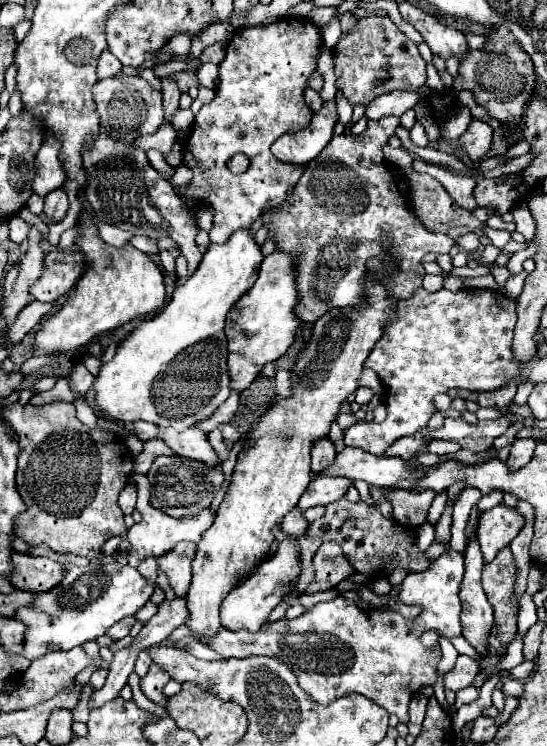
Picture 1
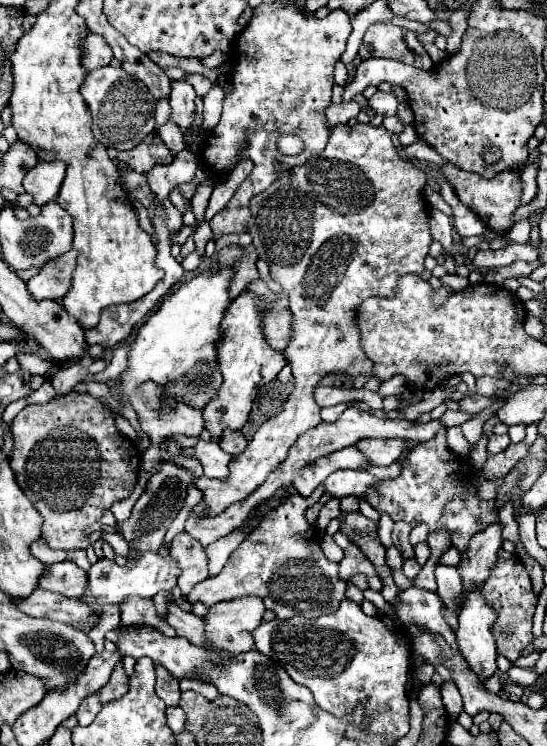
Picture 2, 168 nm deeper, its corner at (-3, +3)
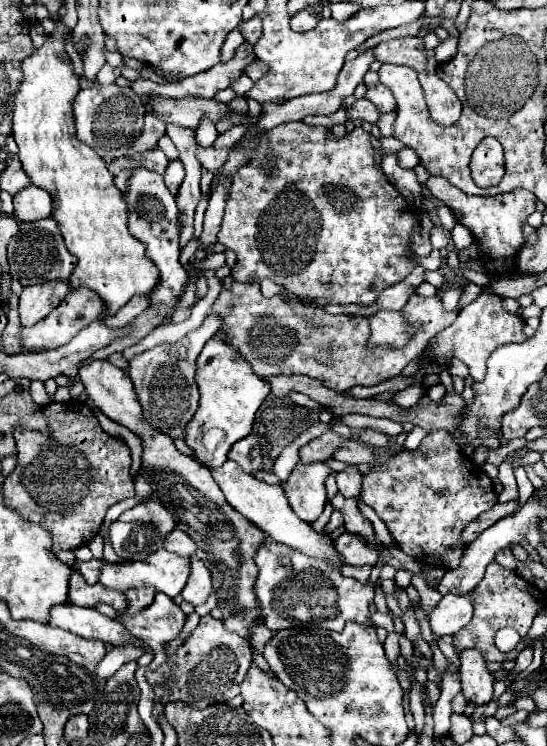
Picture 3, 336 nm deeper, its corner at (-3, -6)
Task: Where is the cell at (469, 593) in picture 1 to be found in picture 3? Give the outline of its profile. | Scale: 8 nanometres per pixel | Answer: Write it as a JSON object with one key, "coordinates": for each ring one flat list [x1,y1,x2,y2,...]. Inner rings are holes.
{"coordinates":[[467,649,461,653,461,693,471,705,487,705,493,699,493,675,485,667,485,659,479,651]]}

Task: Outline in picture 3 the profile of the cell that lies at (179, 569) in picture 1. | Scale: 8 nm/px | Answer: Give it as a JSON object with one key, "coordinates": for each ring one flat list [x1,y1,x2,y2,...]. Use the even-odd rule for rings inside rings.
{"coordinates":[[193,555,193,565,191,565,191,575,181,591,181,597,193,605,201,605,207,601,211,593,211,573,209,569]]}

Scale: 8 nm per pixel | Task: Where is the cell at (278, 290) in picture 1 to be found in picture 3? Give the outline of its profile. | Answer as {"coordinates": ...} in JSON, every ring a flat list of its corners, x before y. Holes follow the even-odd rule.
{"coordinates":[[217,333,207,341,197,357,195,381,199,385,199,409,185,427,185,445,193,449,195,457,215,469,227,461,231,445,251,433,255,413,269,395,269,383,249,369,249,363,239,353,225,345,225,335]]}

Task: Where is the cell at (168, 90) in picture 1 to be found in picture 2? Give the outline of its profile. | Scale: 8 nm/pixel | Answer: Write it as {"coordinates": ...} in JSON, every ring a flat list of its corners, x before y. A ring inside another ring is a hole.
{"coordinates":[[167,118,167,122,157,130,157,134,165,140,165,144,169,144,169,148,173,148,175,154,177,154,181,148,185,148,181,126,179,126,173,118]]}

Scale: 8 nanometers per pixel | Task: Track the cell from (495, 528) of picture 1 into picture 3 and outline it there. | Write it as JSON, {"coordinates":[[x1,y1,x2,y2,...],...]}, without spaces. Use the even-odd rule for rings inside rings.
{"coordinates":[[447,593,429,615,435,641,439,641,445,635,455,635,471,621,471,617,473,617,473,593,469,595]]}

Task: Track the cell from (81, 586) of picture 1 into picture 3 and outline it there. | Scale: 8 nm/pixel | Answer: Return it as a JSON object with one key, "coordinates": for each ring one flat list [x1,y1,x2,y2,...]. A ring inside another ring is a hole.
{"coordinates":[[157,549,157,553,149,555,149,561,135,561,135,563,125,563,125,565,105,563,105,567,101,571,101,583,105,587,117,589,117,591,127,591,133,585,147,583,147,585,153,585,157,591,161,591,161,593,165,593,169,597,175,597,175,595,179,595,183,591,183,587,187,583,187,577,191,573,191,561,189,559,191,557,169,553,167,549]]}

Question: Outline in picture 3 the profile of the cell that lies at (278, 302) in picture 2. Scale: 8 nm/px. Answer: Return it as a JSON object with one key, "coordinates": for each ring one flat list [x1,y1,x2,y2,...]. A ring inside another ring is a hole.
{"coordinates":[[233,281,233,285,229,289,221,289,219,297,215,299,215,303,211,305,209,313,213,315,219,315,223,325,221,325,221,333,225,333,225,339,227,343,237,351,241,353,241,357,251,365,253,373,267,379,271,375,307,375,311,379,317,379,321,381,325,387,333,389,333,391,347,391,351,389,349,385,377,385,385,379,391,379,395,375,399,375,403,371,403,367,407,363,411,363,415,357,423,355,423,351,427,349,427,343,431,337,435,337,439,331,443,331,445,327,449,327,457,313,451,311,451,313,445,313,443,311,443,303,439,297,421,297,421,295,411,295,407,305,403,307,403,317,405,321,415,329,411,333,411,339,407,341,405,347,401,349,375,349,371,351,367,347,367,341,369,341,369,333,371,333,371,327,369,327,369,319,365,317,351,317,351,315,331,315,327,313,325,309,307,309,307,307,301,307,299,303,289,303,281,293,277,293,275,297,271,299,265,299,259,291,259,281,247,281,247,283,241,283,241,281],[327,349,331,353,329,357,329,363,321,363,317,361,317,353]]}

